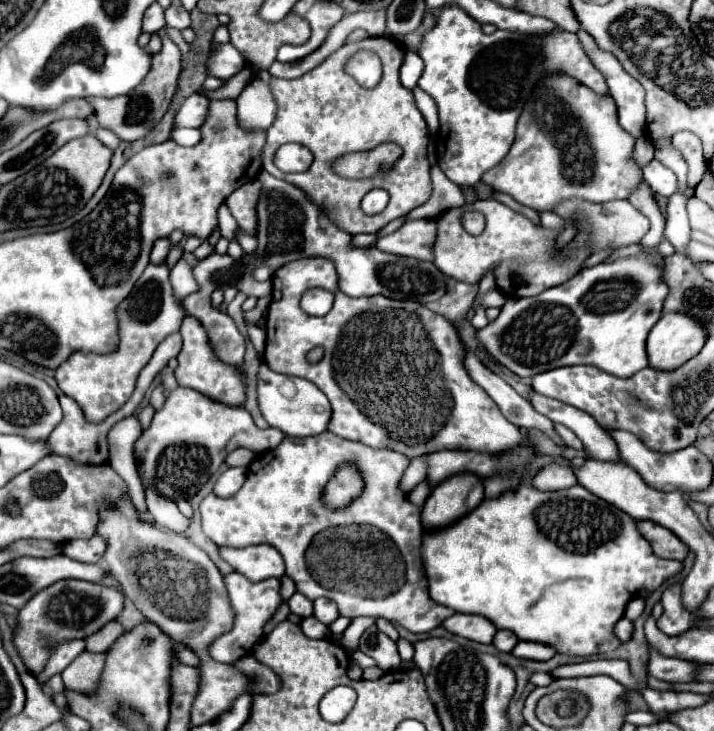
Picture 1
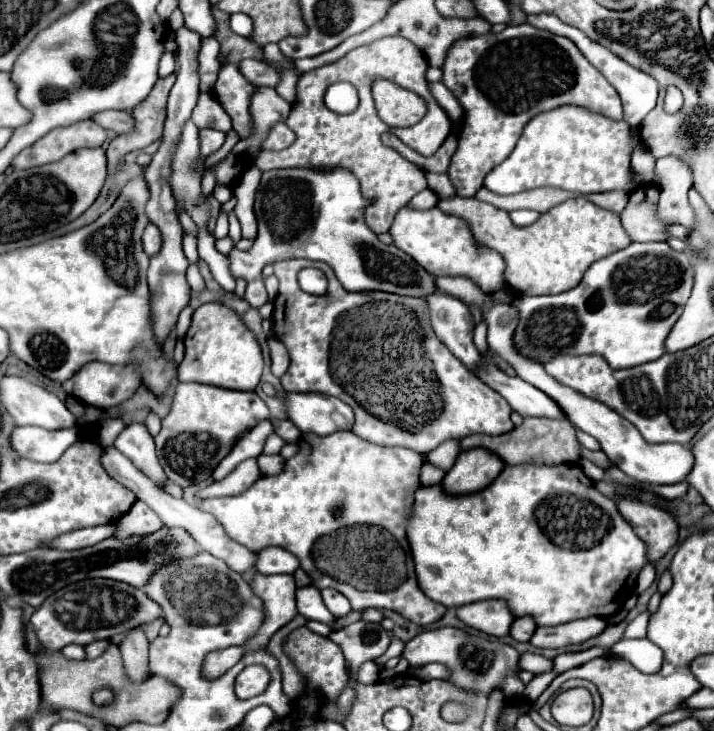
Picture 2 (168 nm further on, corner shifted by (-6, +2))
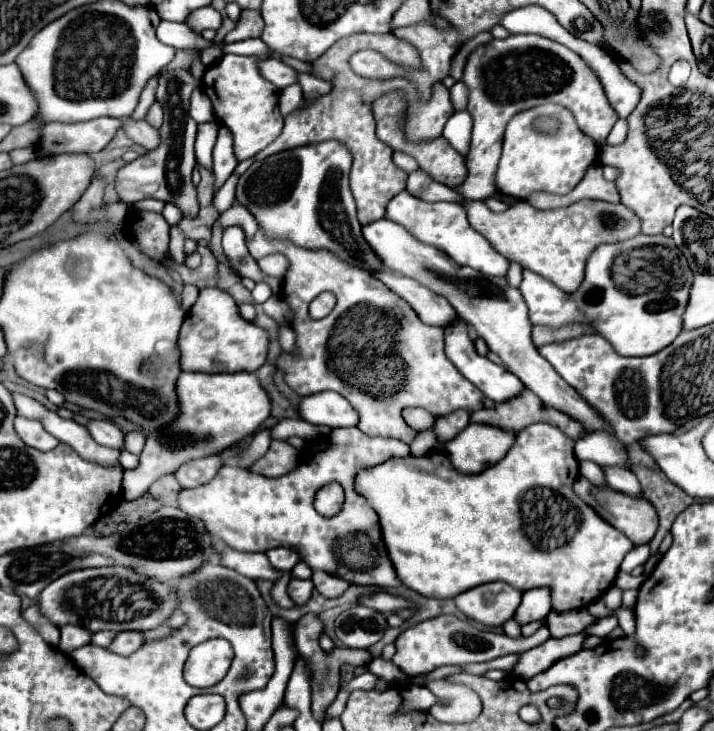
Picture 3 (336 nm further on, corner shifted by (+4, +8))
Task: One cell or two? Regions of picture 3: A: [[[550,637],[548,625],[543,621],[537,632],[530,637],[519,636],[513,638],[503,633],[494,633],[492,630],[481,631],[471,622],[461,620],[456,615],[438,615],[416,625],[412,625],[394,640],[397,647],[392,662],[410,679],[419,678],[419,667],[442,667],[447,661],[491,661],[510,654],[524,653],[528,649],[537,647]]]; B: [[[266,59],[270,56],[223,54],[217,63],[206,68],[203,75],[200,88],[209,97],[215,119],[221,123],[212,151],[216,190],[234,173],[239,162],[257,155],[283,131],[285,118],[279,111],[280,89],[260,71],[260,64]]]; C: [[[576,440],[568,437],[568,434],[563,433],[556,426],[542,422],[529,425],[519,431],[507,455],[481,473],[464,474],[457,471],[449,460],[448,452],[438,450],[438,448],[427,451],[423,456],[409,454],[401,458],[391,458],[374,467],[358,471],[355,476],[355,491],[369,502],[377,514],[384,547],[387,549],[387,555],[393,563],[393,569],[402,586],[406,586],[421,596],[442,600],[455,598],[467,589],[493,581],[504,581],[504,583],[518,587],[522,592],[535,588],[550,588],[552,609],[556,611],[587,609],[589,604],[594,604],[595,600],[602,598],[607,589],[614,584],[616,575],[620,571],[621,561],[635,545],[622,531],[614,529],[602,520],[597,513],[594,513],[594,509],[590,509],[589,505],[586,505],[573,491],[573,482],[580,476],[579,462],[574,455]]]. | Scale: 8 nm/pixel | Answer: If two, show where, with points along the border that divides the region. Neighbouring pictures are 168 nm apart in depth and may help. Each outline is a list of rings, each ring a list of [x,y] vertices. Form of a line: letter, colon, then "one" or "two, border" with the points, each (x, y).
A: one
B: two, border (221, 125), (231, 133), (233, 153), (239, 161)
C: one

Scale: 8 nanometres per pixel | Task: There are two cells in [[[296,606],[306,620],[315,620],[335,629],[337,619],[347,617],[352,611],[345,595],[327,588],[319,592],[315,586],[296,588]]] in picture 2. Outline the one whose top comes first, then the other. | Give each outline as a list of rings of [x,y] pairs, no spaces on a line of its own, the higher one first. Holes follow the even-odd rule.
[[[315,586],[296,588],[296,606],[306,620],[315,620],[335,629],[337,618],[327,610],[321,592]]]
[[[327,588],[320,591],[327,610],[330,611],[334,617],[347,617],[352,611],[351,604],[345,595],[335,591],[335,589]]]

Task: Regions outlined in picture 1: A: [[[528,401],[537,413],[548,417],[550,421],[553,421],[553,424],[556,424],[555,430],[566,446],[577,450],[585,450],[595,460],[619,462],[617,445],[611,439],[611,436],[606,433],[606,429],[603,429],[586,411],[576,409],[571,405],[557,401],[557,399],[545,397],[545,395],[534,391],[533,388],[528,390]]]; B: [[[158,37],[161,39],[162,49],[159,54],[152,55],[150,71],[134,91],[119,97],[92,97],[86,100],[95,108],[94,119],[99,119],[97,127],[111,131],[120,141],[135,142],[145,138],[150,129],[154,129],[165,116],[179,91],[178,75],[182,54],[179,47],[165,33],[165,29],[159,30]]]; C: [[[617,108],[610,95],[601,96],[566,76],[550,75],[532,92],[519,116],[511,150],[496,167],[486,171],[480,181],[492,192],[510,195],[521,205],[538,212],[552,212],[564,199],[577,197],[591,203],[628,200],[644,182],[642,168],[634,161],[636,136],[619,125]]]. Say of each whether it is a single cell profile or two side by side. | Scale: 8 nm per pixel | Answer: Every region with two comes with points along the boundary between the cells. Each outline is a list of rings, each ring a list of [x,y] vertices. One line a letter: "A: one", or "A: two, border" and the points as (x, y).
A: two, border (556, 424), (566, 426), (583, 444), (584, 449)
B: one
C: one

